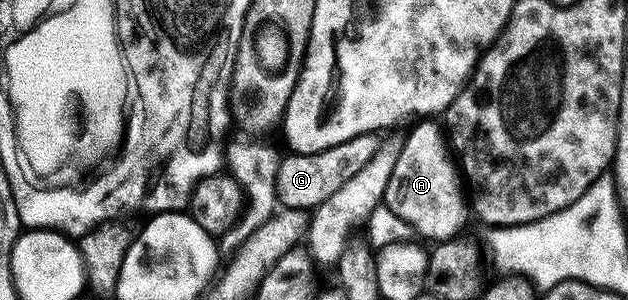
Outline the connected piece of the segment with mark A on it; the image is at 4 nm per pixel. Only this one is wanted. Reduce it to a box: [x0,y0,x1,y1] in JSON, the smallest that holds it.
[383,121,467,241]

